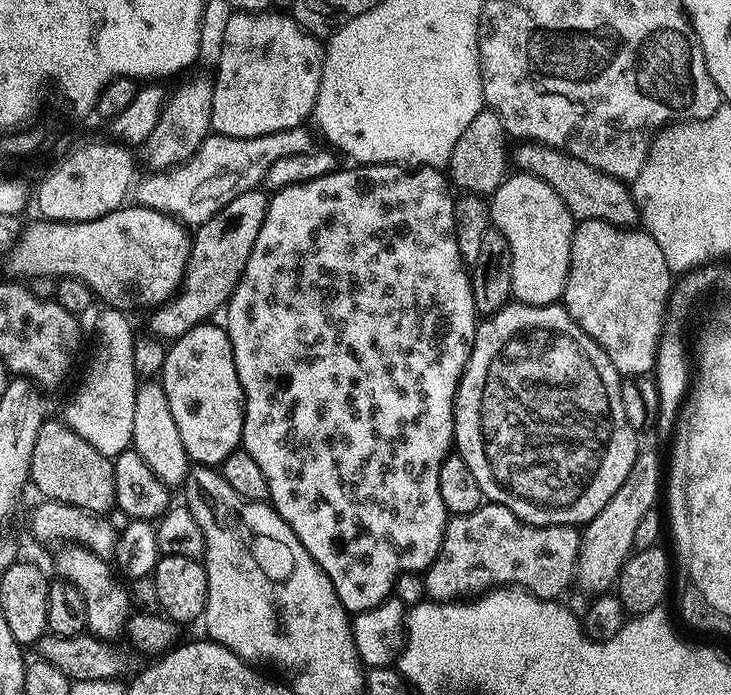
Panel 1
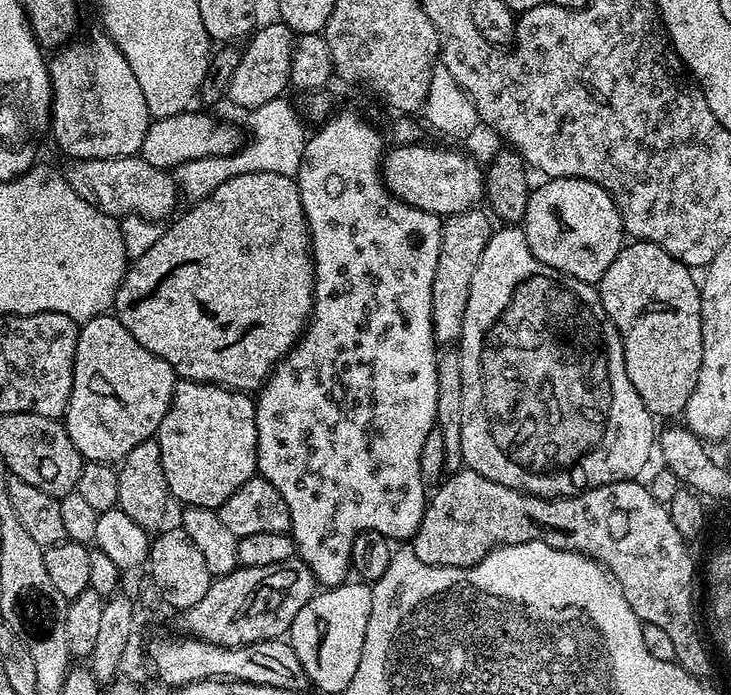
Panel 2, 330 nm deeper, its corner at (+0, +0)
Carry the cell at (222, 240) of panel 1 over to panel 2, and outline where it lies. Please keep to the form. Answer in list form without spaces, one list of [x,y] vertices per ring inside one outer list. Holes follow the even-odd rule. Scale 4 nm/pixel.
[[[115,315],[96,316],[80,324],[74,382],[62,423],[85,461],[119,462],[138,442],[157,435],[177,383],[176,371],[146,350]],[[100,400],[112,408],[112,420],[100,420]]]

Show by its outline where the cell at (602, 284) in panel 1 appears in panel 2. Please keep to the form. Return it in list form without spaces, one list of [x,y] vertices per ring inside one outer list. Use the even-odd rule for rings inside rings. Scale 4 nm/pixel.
[[[632,240],[625,243],[610,262],[598,285],[604,316],[616,327],[624,343],[624,372],[633,390],[640,395],[639,403],[660,416],[676,416],[685,411],[687,400],[698,380],[699,367],[702,366],[700,284],[697,277],[695,280],[692,276],[695,276],[693,269],[666,254],[662,246],[645,240]]]

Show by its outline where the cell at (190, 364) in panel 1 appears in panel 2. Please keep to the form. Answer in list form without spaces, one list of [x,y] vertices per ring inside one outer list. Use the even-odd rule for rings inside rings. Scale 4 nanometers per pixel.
[[[181,379],[160,423],[158,439],[171,499],[181,500],[181,505],[219,509],[242,482],[257,475],[256,402],[249,393]]]

